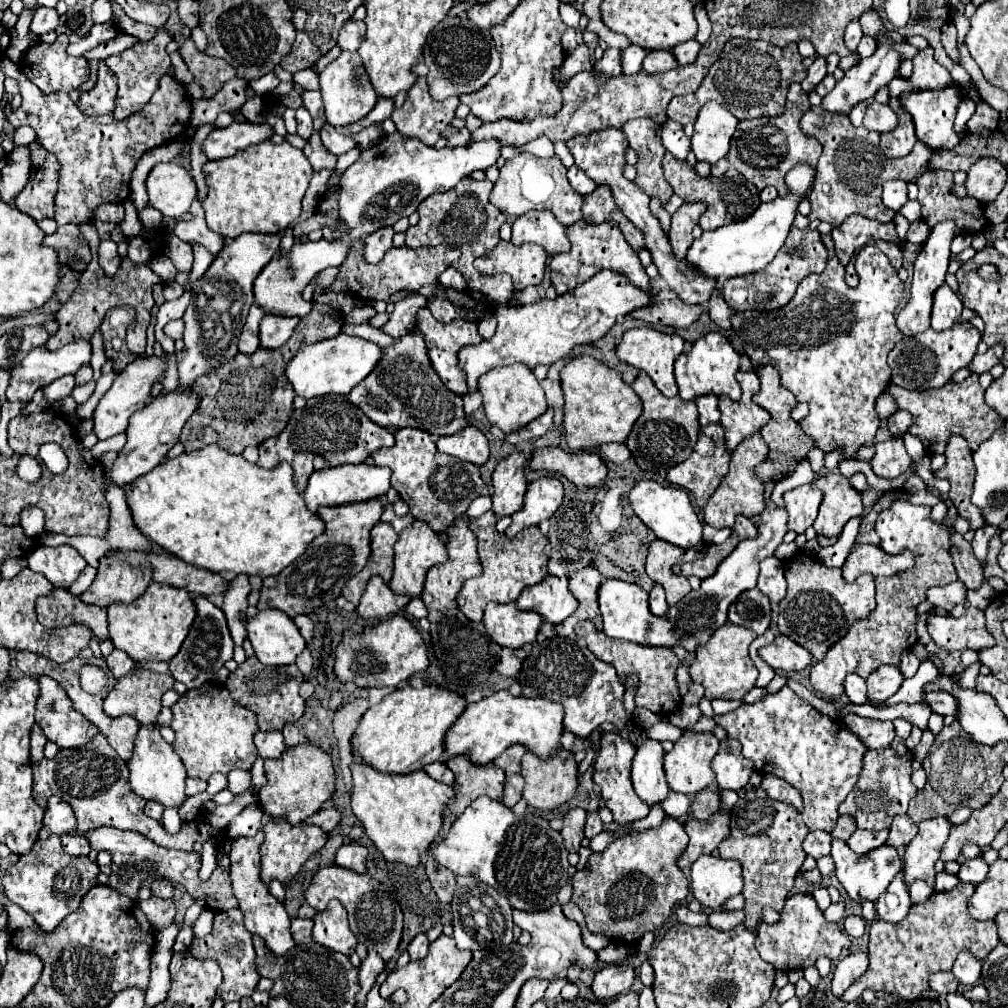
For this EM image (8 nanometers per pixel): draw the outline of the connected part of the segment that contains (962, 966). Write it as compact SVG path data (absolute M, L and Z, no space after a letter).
M962 952L962 954L956 958L954 966L952 966L952 974L956 976L956 980L958 980L960 984L972 986L972 984L976 984L976 980L980 978L980 960L976 960L976 958L972 958L970 954Z

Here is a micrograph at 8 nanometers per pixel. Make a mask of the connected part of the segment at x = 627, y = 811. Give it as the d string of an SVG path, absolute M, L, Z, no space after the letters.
M604 732L602 740L600 740L598 756L594 760L594 782L600 786L602 800L612 810L614 820L620 826L628 826L630 822L640 820L640 818L648 816L648 812L650 812L650 806L646 806L646 802L642 802L638 798L638 794L634 794L634 786L630 782L630 766L632 766L634 754L636 754L636 748L628 740L624 740L620 734Z

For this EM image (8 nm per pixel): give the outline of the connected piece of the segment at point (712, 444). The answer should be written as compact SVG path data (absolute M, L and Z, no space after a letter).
M710 424L710 426L704 426L700 430L700 436L694 446L694 452L690 454L690 458L684 460L682 464L674 466L668 472L668 482L674 484L674 486L690 490L696 498L696 504L700 508L704 508L708 498L714 494L714 490L720 486L722 478L726 476L728 464L730 464L730 454L726 452L726 446L724 446L724 430L722 430L720 424Z

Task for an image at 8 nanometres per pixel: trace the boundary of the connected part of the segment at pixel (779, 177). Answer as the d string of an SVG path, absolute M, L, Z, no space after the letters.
M808 100L790 102L786 104L784 114L780 114L778 118L742 120L738 124L738 130L734 132L730 152L726 154L726 158L722 158L718 164L712 164L712 176L722 176L726 170L736 168L758 190L774 186L778 190L778 196L782 196L786 192L788 170L798 166L798 162L810 162L810 166L816 168L818 158L822 154L822 144L814 136L806 136L798 124L808 108L810 108Z

